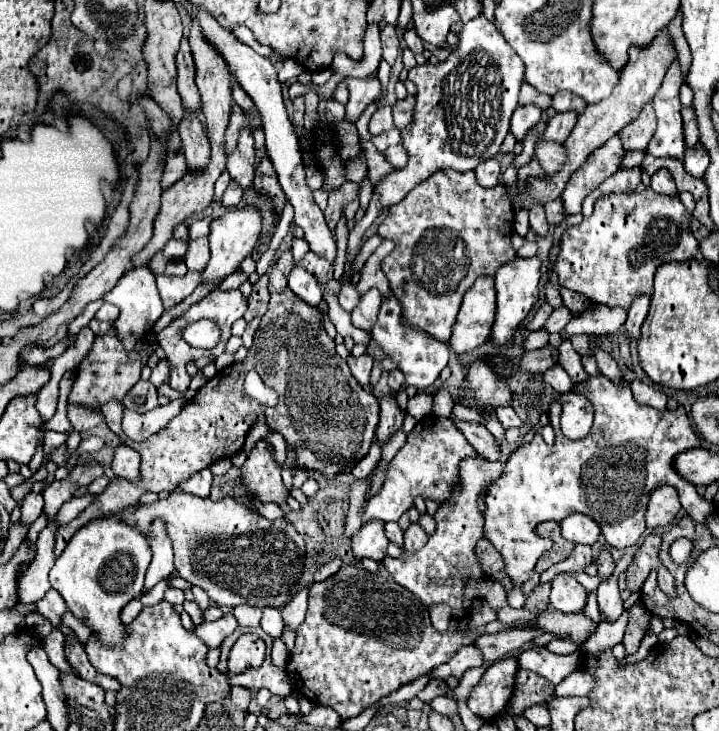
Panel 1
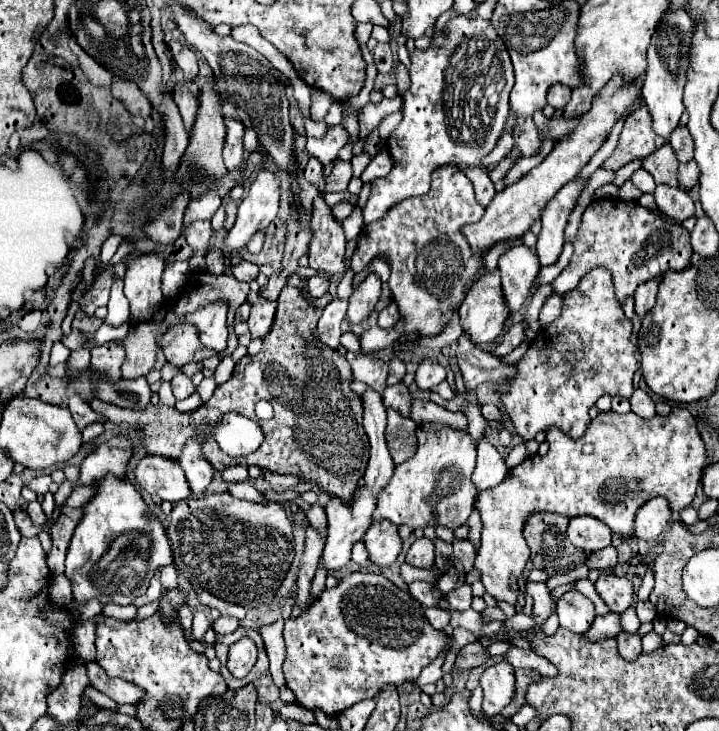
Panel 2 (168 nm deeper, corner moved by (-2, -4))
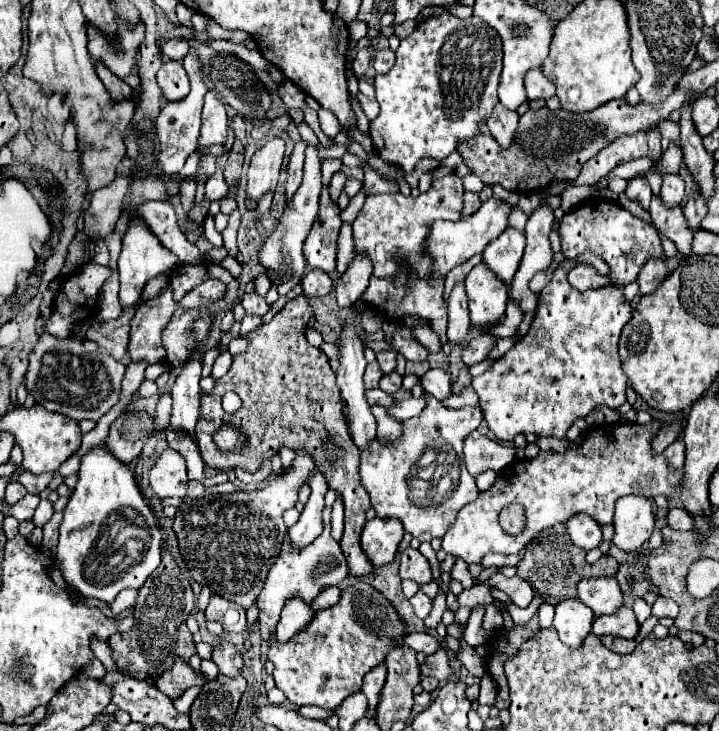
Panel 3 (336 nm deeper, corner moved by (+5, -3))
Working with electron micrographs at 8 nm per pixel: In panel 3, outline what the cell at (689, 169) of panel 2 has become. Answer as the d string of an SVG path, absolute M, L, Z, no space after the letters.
M666 174L658 198L664 200L668 208L680 206L684 200L684 180L678 174Z

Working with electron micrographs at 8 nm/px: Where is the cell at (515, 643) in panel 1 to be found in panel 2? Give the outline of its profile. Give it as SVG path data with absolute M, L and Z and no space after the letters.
M473 641L473 643L467 643L459 651L457 661L455 661L455 667L457 669L473 669L473 667L485 665L489 659L491 659L491 655L489 655L487 649L483 651L483 643L481 641Z

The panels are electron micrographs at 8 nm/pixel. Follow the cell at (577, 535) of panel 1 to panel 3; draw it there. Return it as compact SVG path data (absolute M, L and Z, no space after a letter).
M588 514L572 516L566 522L566 530L568 530L568 536L572 538L572 542L584 550L598 548L600 540L602 540L600 524L596 524L596 520L592 520Z

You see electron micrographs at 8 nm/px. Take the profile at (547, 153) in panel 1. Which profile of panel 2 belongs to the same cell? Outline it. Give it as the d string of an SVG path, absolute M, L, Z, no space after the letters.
M531 117L519 119L519 127L513 133L513 137L515 137L515 145L521 149L521 155L525 155L525 157L531 157L541 149L539 129Z

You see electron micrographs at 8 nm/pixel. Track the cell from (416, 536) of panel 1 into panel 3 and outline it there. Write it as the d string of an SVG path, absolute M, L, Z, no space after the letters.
M408 548L400 556L400 578L410 578L418 584L432 582L432 572L428 560L414 548Z

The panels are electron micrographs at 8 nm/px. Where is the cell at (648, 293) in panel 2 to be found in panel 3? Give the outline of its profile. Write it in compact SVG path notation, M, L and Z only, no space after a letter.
M650 258L640 274L638 274L638 284L640 284L640 294L650 294L656 290L656 286L666 278L668 268L666 268L666 260L664 258Z

